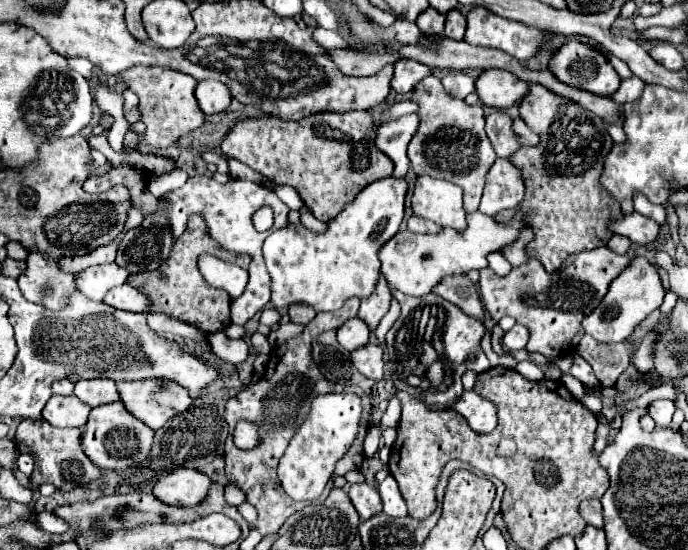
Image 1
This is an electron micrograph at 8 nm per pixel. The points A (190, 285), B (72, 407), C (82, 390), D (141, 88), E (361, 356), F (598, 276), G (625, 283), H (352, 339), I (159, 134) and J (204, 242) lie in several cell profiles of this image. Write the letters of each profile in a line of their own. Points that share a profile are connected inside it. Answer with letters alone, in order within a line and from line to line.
A J
B
C
D I
E
F
G
H

